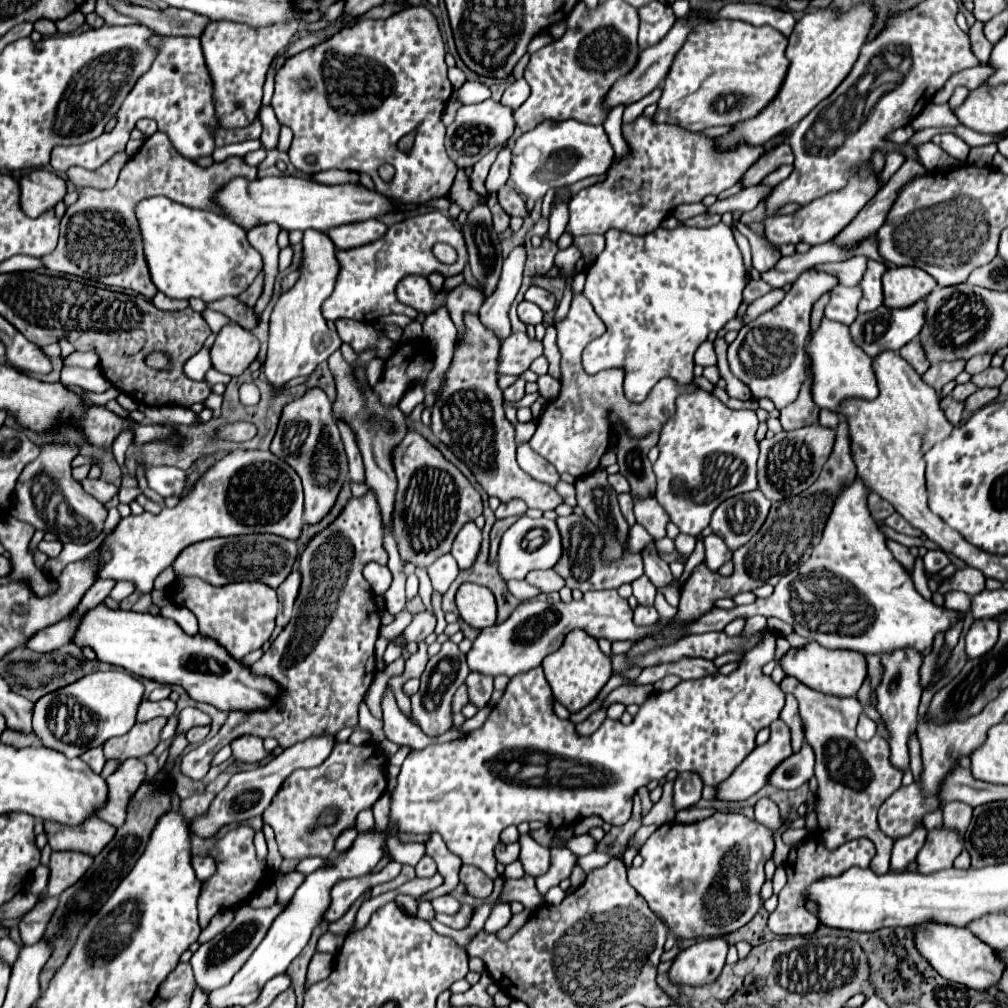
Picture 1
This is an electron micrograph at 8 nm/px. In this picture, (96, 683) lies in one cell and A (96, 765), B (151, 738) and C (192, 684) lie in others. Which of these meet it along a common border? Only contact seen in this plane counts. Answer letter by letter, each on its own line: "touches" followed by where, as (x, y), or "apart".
A: touches (90, 748)
B: touches (118, 735)
C: touches (129, 672)

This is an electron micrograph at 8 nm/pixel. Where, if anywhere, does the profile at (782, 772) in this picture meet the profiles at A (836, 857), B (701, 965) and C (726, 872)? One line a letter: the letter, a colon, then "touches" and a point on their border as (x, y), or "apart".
A: apart
B: apart
C: apart

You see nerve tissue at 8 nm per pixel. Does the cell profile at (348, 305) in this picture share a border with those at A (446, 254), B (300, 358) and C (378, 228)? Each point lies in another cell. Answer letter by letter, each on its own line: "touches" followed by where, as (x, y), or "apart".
A: touches (448, 245)
B: touches (333, 287)
C: touches (365, 243)

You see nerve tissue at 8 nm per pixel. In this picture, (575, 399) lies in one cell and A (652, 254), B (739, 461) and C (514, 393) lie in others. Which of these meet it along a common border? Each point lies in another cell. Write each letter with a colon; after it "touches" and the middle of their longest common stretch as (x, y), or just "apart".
A: touches (618, 367)
B: touches (676, 408)
C: apart

